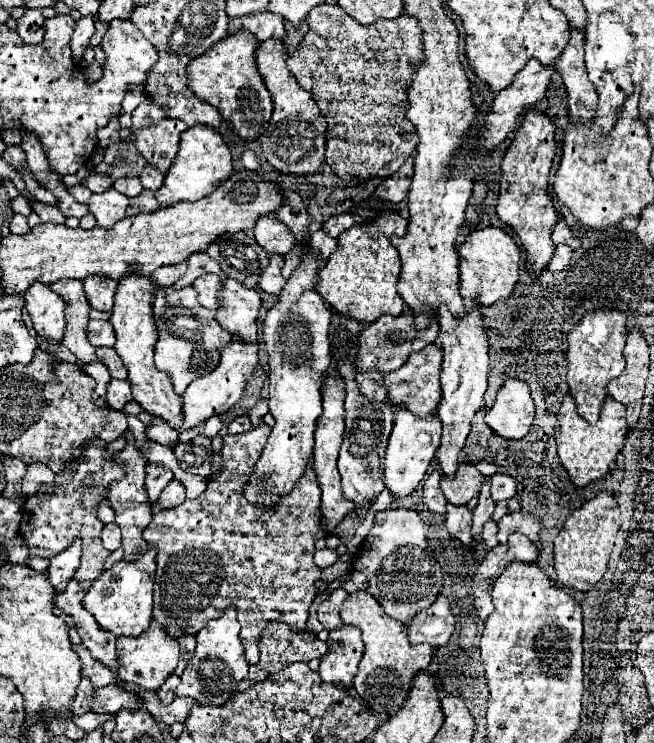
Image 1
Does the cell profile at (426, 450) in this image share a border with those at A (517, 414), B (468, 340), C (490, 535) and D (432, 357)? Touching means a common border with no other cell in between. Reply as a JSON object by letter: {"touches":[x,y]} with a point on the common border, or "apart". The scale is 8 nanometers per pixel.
{"A":"apart","B":{"touches":[441,433]},"C":"apart","D":{"touches":[413,412]}}

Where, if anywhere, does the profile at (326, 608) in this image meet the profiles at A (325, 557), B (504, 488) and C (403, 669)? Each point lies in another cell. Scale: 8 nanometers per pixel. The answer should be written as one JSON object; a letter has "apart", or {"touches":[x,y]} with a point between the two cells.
{"A":"apart","B":"apart","C":{"touches":[339,609]}}

